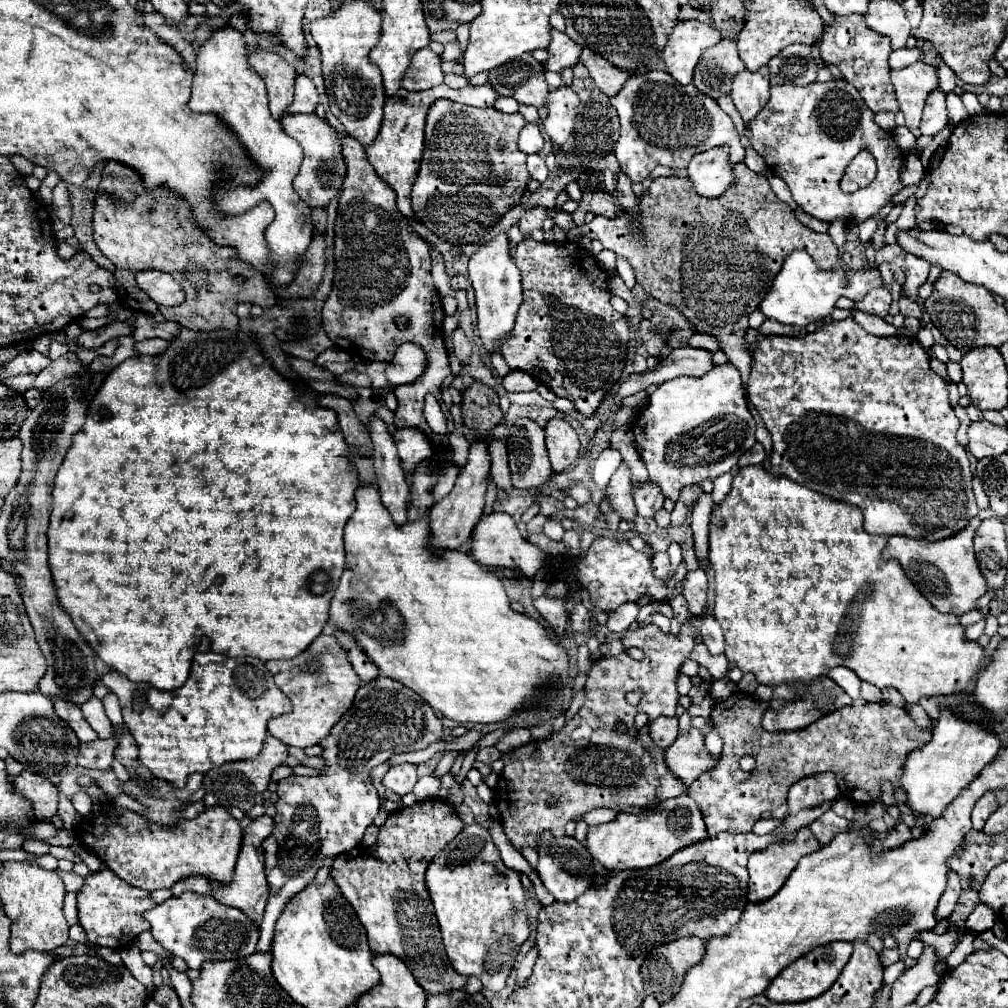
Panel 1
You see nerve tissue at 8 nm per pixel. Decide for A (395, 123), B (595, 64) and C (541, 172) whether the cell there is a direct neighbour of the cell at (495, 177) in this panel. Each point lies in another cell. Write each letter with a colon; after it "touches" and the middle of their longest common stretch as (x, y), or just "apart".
A: touches (424, 140)
B: apart
C: touches (526, 167)

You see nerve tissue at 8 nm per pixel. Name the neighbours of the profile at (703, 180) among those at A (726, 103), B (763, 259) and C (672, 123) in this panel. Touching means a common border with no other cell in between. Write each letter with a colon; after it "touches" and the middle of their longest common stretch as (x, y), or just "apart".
A: apart
B: touches (716, 196)
C: touches (712, 148)

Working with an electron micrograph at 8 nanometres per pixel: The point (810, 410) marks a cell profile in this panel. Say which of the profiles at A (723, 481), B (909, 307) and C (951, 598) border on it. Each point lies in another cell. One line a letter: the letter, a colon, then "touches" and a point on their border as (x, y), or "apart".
A: apart
B: apart
C: touches (933, 540)

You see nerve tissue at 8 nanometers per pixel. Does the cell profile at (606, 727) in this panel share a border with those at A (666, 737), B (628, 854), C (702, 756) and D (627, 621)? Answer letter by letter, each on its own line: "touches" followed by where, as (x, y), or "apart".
A: touches (654, 742)
B: touches (651, 805)
C: touches (672, 772)
D: touches (629, 629)

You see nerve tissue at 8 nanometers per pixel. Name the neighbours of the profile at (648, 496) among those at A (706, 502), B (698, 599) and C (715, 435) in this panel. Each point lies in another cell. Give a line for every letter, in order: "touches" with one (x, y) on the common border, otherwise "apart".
A: apart
B: apart
C: touches (658, 487)

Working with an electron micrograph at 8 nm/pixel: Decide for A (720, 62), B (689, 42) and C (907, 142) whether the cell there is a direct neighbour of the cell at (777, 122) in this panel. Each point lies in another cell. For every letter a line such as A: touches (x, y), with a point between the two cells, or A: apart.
A: apart
B: apart
C: touches (897, 143)

